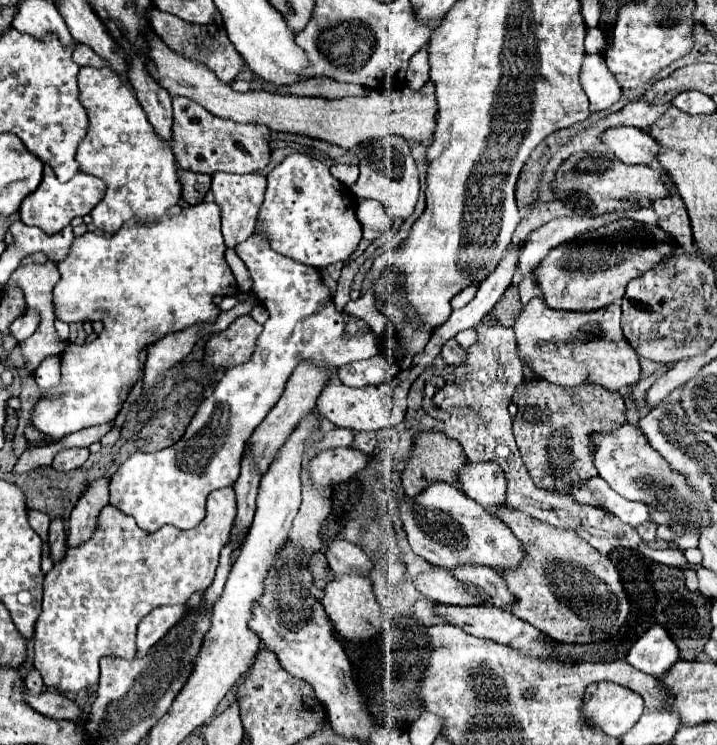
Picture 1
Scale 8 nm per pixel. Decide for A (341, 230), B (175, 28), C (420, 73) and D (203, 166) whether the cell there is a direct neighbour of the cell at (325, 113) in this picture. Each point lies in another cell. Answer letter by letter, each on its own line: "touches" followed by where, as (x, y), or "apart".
A: apart
B: touches (186, 57)
C: touches (418, 88)
D: touches (221, 116)

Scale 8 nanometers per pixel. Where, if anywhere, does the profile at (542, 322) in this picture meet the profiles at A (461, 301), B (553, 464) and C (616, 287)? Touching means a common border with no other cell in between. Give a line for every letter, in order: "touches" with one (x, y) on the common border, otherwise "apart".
A: apart
B: touches (580, 386)
C: touches (576, 311)

